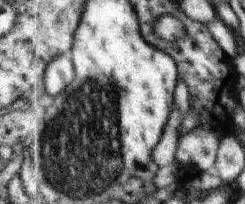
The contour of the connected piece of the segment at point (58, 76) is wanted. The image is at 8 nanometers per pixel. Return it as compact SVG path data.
M70 53L59 54L49 62L44 75L46 87L46 101L58 96L67 86L70 86L76 78L74 63Z

